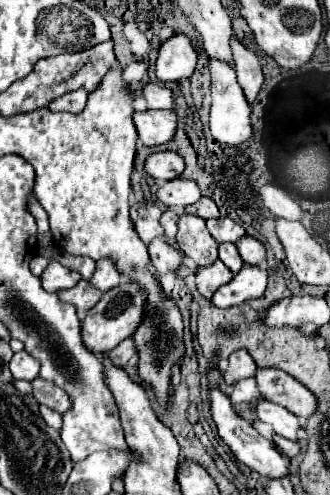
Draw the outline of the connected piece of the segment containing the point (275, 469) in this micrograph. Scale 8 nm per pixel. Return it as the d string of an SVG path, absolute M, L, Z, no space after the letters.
M210 367L208 371L208 383L210 383L210 413L212 413L212 419L218 427L218 433L222 437L222 441L230 447L230 451L234 453L234 457L244 463L246 467L250 467L252 471L256 471L258 475L266 477L266 479L282 479L282 477L288 477L290 475L290 459L268 439L264 439L254 427L252 423L244 421L242 417L236 415L236 411L232 409L232 403L230 399L220 391L216 389L216 383L220 379L220 373L216 367Z

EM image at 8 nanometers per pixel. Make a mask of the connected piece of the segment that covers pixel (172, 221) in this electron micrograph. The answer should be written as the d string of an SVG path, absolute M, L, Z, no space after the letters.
M166 209L164 213L162 213L162 217L160 217L160 225L164 227L164 231L166 231L166 239L174 239L174 235L176 235L176 231L178 231L178 211L174 211L174 209Z

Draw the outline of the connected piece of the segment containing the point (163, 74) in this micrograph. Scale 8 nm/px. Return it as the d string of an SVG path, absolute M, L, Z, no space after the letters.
M184 33L172 35L160 45L160 53L156 59L156 77L168 83L182 83L192 77L196 69L196 57L198 53Z

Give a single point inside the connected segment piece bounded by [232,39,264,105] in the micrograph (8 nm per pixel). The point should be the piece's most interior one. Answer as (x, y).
(250, 77)

